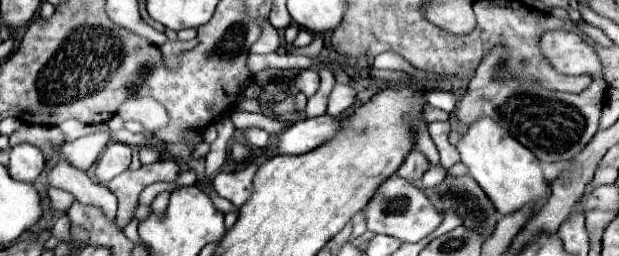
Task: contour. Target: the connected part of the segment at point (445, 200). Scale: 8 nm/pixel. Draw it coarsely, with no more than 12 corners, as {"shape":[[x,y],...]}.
{"shape":[[447,176],[425,192],[439,212],[455,210],[483,238],[499,214],[471,176]]}

